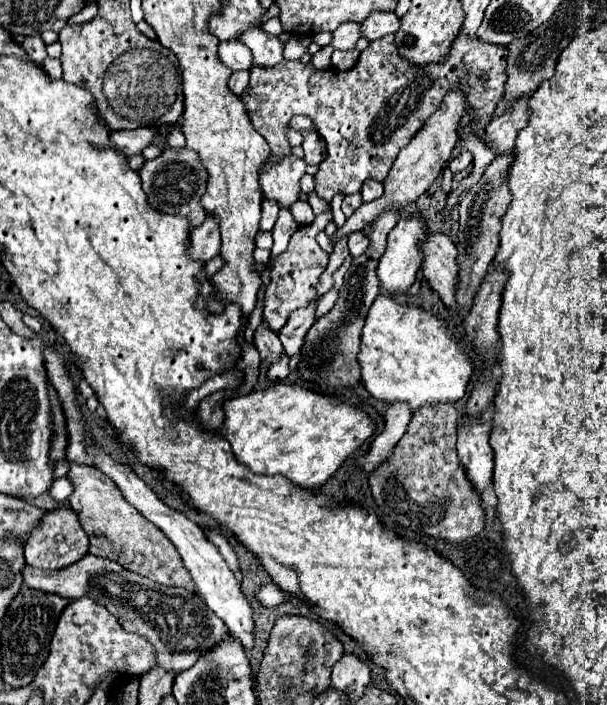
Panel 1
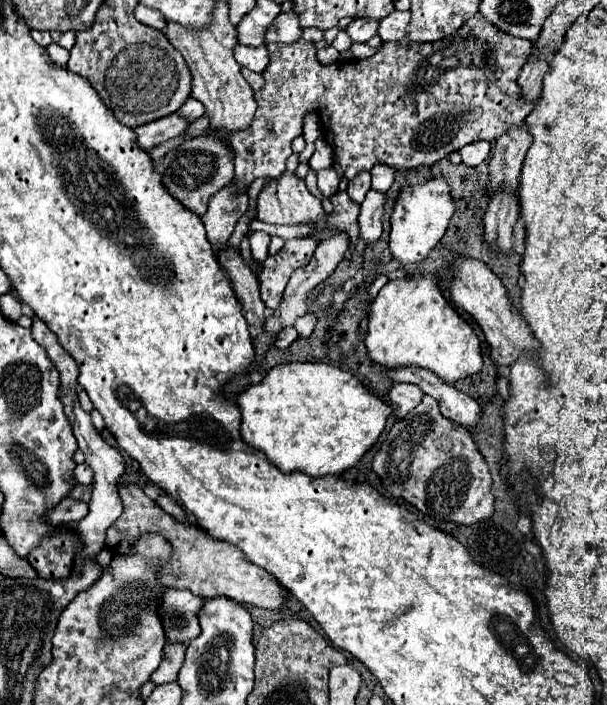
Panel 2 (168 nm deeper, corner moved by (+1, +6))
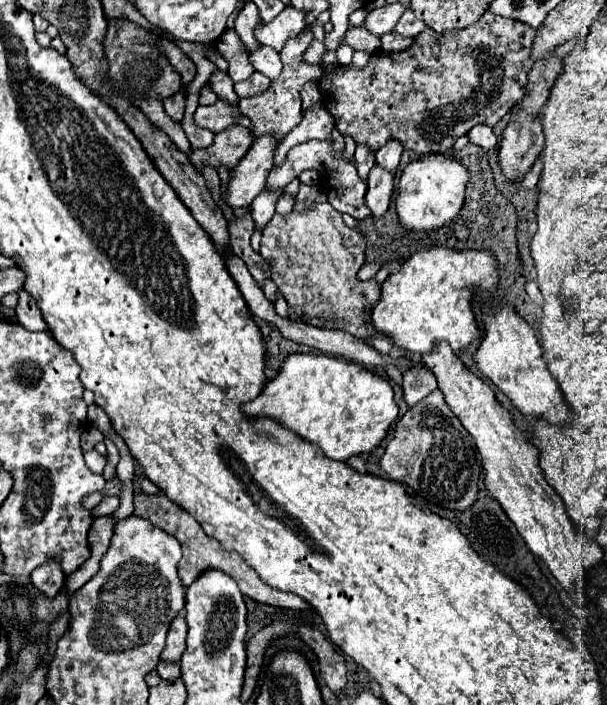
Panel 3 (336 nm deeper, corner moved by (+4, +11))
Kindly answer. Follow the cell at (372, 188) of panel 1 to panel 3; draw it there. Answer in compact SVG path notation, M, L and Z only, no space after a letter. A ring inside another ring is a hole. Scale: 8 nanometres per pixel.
M392 139L392 141L388 141L384 147L380 147L376 151L376 163L380 167L384 167L384 169L388 169L388 171L394 173L396 167L398 167L398 161L400 161L402 151L404 151L402 143L398 139Z

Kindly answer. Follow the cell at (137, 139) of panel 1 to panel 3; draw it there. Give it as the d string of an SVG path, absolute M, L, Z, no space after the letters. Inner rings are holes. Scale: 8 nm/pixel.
M218 99L214 105L208 107L198 107L194 113L194 123L198 127L206 127L212 133L218 133L222 129L226 129L228 125L234 125L238 119L242 117L238 105L230 105L228 101Z

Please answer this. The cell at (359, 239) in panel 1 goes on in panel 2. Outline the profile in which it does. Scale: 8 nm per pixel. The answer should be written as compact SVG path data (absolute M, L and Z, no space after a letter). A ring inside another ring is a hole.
M375 190L367 192L365 202L361 204L359 214L359 234L367 244L373 244L381 236L381 214L383 214L385 194L379 194Z

